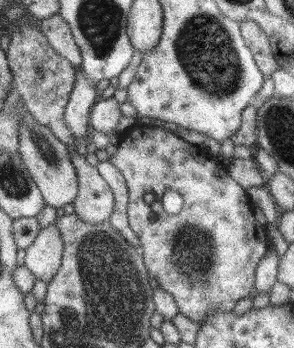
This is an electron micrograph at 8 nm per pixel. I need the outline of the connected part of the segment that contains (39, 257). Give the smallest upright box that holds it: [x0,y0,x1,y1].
[25,225,63,283]

